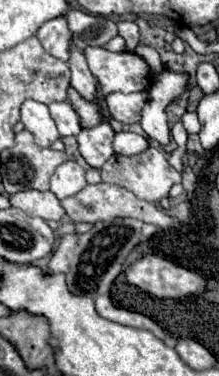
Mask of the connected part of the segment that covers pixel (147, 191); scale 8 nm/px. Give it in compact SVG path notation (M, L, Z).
M148 147L146 151L142 151L138 155L130 155L130 157L128 155L112 155L100 171L102 171L104 183L120 185L120 187L132 191L138 199L152 201L152 203L156 203L162 197L168 197L170 187L174 183L180 183L180 173L166 161L164 153L156 147Z

